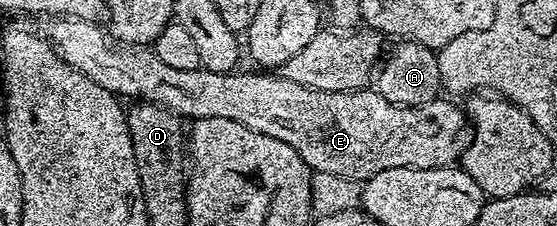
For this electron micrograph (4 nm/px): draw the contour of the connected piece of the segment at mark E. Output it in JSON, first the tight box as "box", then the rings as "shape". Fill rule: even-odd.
{"box":[49,16,465,181],"shape":[[[61,16],[50,21],[51,33],[49,39],[51,47],[65,62],[69,62],[69,66],[73,66],[73,70],[81,70],[81,74],[85,74],[85,78],[89,78],[93,82],[97,82],[97,86],[101,86],[105,90],[115,93],[120,98],[126,96],[139,96],[140,101],[150,102],[152,104],[160,104],[162,108],[167,108],[170,112],[174,112],[180,118],[188,118],[192,121],[201,118],[229,118],[229,122],[241,122],[241,126],[249,126],[249,130],[257,130],[257,134],[265,134],[269,138],[277,138],[281,142],[285,142],[289,146],[293,146],[293,150],[297,150],[299,157],[307,163],[307,167],[316,172],[325,172],[327,174],[337,174],[338,176],[347,176],[350,180],[364,181],[369,179],[373,174],[377,174],[381,170],[393,170],[397,166],[405,166],[406,168],[445,168],[456,163],[457,157],[460,155],[460,145],[455,145],[459,140],[459,131],[465,128],[465,112],[462,107],[459,108],[451,100],[443,100],[444,98],[436,98],[425,102],[416,108],[410,108],[404,104],[394,104],[385,99],[378,92],[370,87],[357,88],[354,92],[326,92],[325,90],[313,90],[309,86],[301,86],[297,82],[291,82],[289,78],[285,78],[281,74],[272,74],[267,70],[254,70],[255,72],[243,72],[244,70],[236,70],[233,72],[214,72],[208,68],[200,66],[197,70],[177,70],[173,66],[161,62],[161,58],[155,56],[154,47],[145,44],[136,44],[128,42],[126,39],[120,38],[110,31],[98,28],[95,20],[82,20],[76,16]]]}

